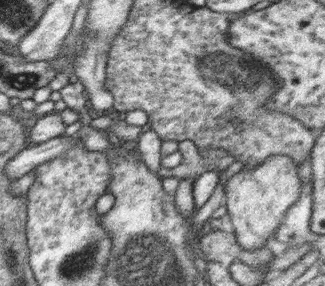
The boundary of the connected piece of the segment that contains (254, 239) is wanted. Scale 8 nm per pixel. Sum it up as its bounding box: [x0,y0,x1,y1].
[223,155,302,251]

